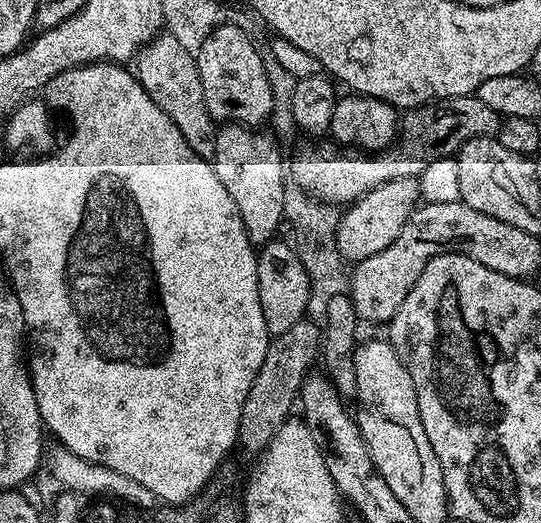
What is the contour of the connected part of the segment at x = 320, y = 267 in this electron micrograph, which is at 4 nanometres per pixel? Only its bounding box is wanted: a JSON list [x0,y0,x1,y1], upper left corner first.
[277,175,350,322]

